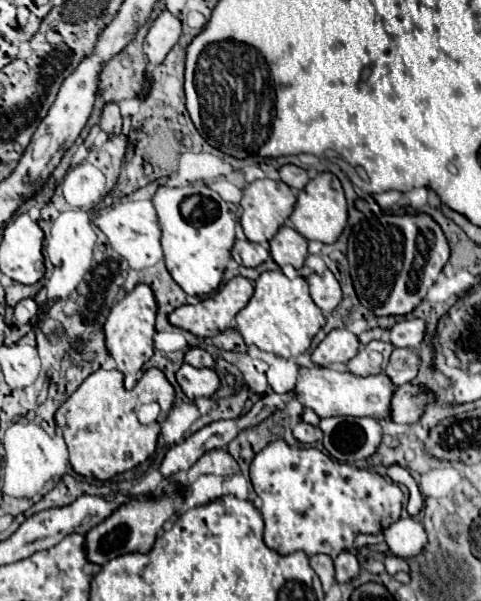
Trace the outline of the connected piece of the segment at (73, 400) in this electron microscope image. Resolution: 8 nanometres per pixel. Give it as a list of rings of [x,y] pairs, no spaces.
[[[99,369],[93,375],[89,375],[81,383],[81,387],[57,411],[57,425],[63,429],[65,443],[69,447],[69,455],[71,455],[73,471],[87,477],[87,479],[93,477],[99,481],[107,481],[107,479],[111,479],[111,477],[127,471],[127,469],[133,469],[135,465],[139,465],[143,461],[147,461],[157,447],[159,425],[143,425],[137,421],[135,409],[143,403],[159,403],[163,413],[167,413],[175,403],[175,389],[159,369],[147,369],[131,391],[127,391],[123,387],[123,375],[119,371]]]

